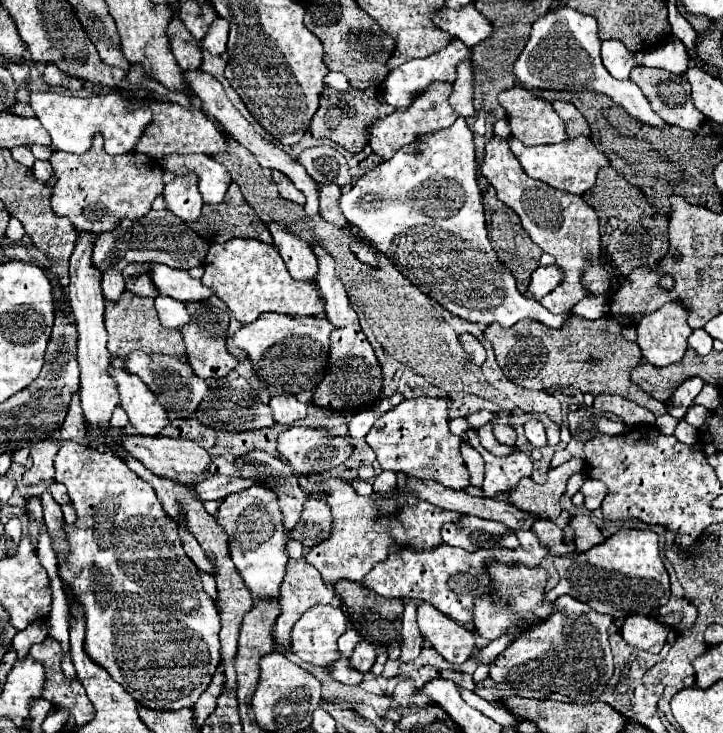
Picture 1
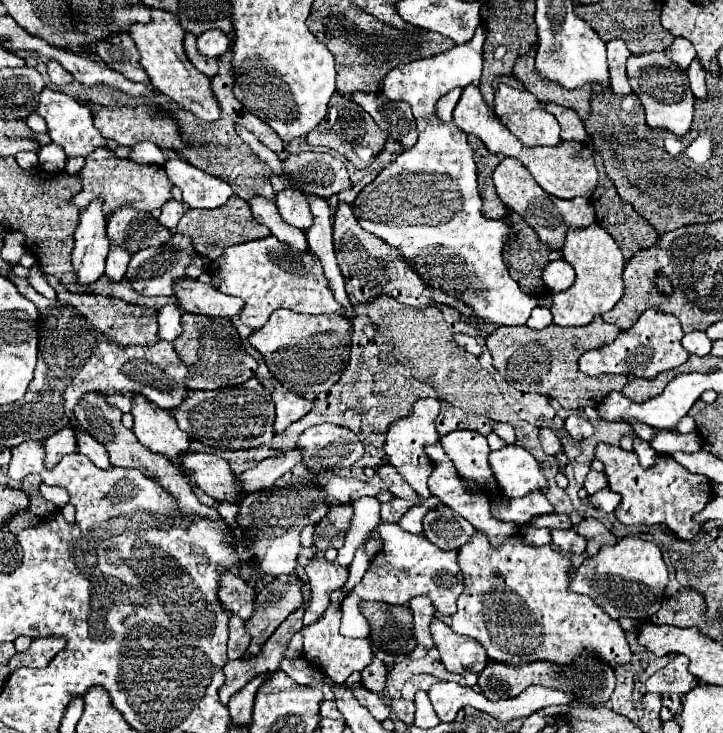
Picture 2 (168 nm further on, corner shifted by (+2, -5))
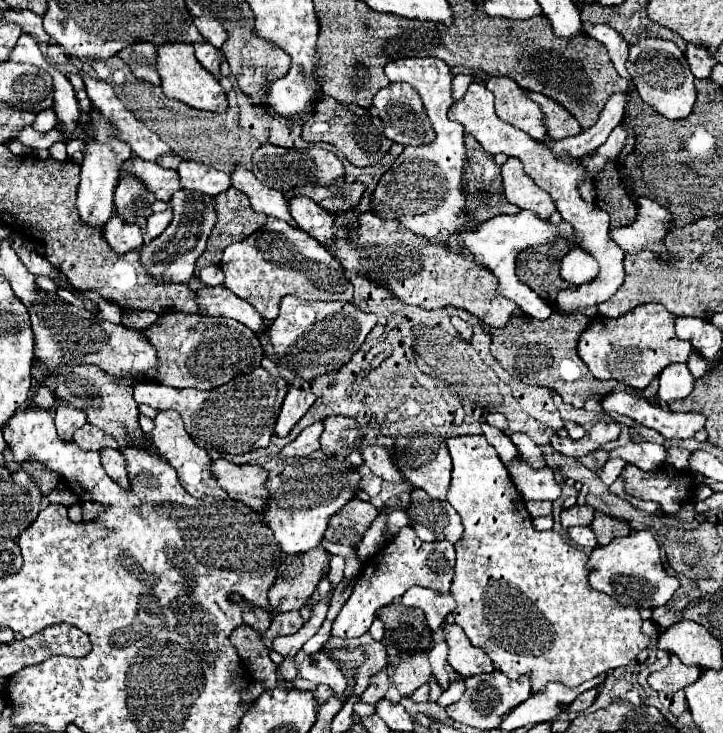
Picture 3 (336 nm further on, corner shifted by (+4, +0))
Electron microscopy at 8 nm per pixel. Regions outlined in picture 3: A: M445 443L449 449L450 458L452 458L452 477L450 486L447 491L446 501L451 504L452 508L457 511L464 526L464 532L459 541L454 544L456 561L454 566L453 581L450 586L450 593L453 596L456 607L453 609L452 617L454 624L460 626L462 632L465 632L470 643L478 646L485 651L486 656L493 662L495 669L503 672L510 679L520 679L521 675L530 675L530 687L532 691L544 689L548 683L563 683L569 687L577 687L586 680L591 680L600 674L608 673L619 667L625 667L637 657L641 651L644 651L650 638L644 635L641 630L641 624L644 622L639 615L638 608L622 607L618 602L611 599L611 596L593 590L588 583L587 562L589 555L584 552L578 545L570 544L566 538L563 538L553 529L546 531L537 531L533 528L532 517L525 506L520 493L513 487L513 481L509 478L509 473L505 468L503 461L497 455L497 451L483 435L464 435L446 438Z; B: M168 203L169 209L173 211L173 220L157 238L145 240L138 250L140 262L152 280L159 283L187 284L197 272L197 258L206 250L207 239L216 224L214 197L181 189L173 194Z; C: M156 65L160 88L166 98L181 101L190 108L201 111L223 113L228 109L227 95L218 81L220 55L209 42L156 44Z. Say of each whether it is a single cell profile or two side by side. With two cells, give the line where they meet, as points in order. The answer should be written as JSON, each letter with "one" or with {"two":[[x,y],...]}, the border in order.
{"A":"one","B":"one","C":{"two":[[193,44],[193,53],[196,59],[217,77]]}}

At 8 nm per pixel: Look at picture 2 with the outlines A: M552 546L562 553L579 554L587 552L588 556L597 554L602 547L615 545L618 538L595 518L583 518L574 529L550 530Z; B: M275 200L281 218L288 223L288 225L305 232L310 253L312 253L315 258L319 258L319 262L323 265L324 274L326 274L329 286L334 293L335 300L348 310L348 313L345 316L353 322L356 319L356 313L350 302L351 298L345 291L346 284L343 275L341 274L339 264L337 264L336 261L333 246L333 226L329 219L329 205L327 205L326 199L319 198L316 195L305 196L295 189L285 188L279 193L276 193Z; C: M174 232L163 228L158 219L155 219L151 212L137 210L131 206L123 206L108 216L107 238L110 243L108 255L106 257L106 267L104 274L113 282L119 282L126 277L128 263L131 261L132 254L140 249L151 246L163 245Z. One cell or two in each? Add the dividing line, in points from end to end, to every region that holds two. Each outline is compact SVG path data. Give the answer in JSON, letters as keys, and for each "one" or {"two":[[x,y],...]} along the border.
{"A":{"two":[[573,530],[576,530],[586,538],[586,550]]},"B":{"two":[[306,196],[313,222],[305,232]]},"C":{"two":[[110,245],[123,244],[132,253]]}}

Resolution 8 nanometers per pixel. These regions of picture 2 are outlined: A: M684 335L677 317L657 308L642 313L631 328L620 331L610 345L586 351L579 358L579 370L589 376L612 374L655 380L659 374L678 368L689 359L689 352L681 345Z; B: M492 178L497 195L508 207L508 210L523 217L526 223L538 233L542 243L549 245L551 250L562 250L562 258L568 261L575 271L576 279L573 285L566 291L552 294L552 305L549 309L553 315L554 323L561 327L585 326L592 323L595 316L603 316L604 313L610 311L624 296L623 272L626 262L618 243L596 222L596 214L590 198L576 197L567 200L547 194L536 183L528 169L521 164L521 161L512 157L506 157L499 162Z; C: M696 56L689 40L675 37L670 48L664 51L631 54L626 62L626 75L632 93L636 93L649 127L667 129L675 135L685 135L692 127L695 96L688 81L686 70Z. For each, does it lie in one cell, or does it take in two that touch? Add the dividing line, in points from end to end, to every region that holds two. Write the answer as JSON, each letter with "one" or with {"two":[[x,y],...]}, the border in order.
{"A":"one","B":{"two":[[595,222],[593,221],[584,227],[570,228],[565,233],[562,249]]},"C":{"two":[[664,51],[674,61],[685,70]]}}

